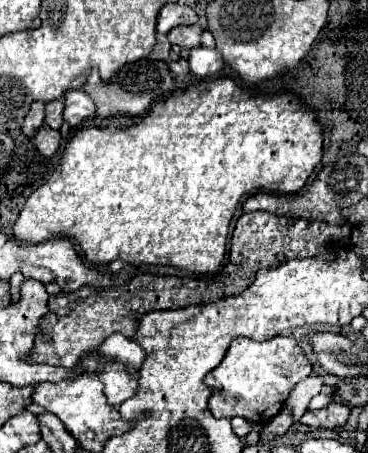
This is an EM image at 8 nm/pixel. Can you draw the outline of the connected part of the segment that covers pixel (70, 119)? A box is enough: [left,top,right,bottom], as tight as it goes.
[63,90,95,128]

